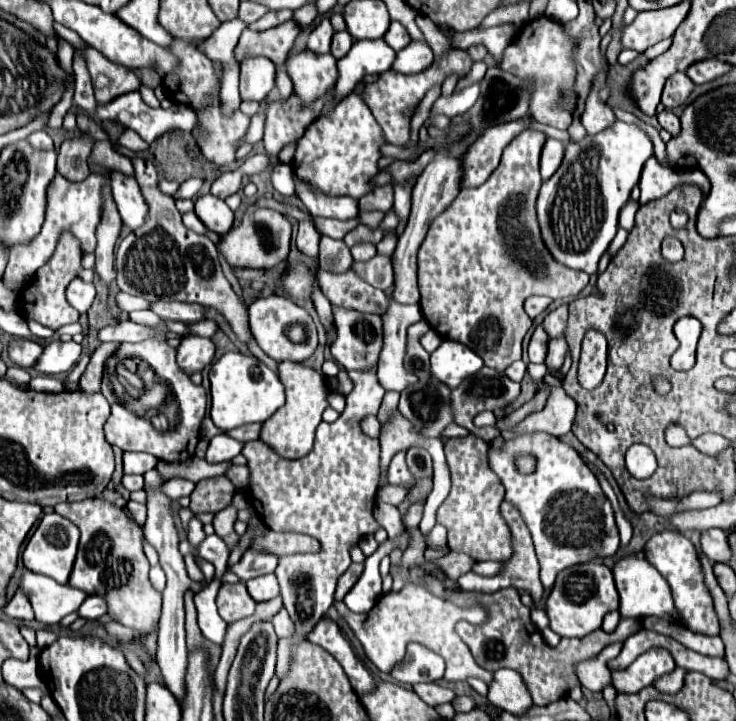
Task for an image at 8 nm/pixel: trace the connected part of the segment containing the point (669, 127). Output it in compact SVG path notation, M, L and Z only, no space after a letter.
M661 112L661 114L657 114L657 120L659 120L661 128L665 128L671 136L679 136L681 122L679 122L679 118L673 112Z

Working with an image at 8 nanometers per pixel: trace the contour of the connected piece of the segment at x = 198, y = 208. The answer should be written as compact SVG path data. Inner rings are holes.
M205 194L199 196L195 202L195 214L199 216L199 220L215 234L223 236L231 230L233 226L233 212L231 208L221 200L215 198L213 194Z

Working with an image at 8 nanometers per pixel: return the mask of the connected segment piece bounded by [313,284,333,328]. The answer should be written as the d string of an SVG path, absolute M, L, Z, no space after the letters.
M315 284L315 290L313 290L313 304L315 304L315 310L317 310L317 314L319 314L321 322L323 322L323 326L325 326L325 328L331 326L331 322L333 322L331 304L329 304L329 300L319 292L317 284Z

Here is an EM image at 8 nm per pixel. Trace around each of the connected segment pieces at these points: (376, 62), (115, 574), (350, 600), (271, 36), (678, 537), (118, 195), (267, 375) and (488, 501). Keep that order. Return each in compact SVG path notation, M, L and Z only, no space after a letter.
M383 38L355 40L349 54L339 60L339 82L335 84L335 92L339 92L341 98L349 96L365 74L381 74L389 70L395 56L397 52L391 50Z
M87 498L71 504L57 504L55 512L65 518L71 518L71 522L75 522L81 530L79 552L77 552L77 560L75 560L69 584L73 588L85 590L87 594L103 596L109 604L109 615L114 621L138 631L150 633L160 620L162 594L155 591L149 581L150 564L141 546L143 532L125 516L121 508L115 508L111 502L105 502L99 498Z
M403 532L398 537L388 538L381 543L378 549L365 560L365 570L363 570L361 578L357 580L357 584L349 590L349 594L343 600L351 612L365 614L367 610L371 610L375 606L375 602L381 596L381 576L379 576L381 559L396 548L405 551L408 546L409 536L407 536L407 532Z
M293 20L281 26L275 26L273 30L263 30L263 32L245 28L235 46L237 64L241 64L245 58L255 58L255 56L265 56L277 66L285 64L299 30L301 28Z
M663 530L655 536L649 538L649 542L643 548L645 558L660 572L660 574L669 582L673 598L675 598L675 608L687 622L689 630L699 632L699 634L719 634L719 616L713 606L713 596L705 584L703 568L697 558L695 546L691 540L687 540L681 532L675 530Z
M113 172L111 188L113 188L113 200L119 208L123 224L131 230L137 230L139 226L143 226L143 222L147 220L149 206L141 194L137 180L121 172Z
M241 352L223 354L209 372L211 380L211 420L223 432L251 422L265 422L285 404L285 390L275 372L255 356Z
M475 434L445 440L451 492L437 510L437 522L443 524L449 534L449 548L471 556L475 562L507 560L513 554L511 532L501 516L503 484L499 482L499 476L493 474L491 466L487 466L487 450L489 444Z

